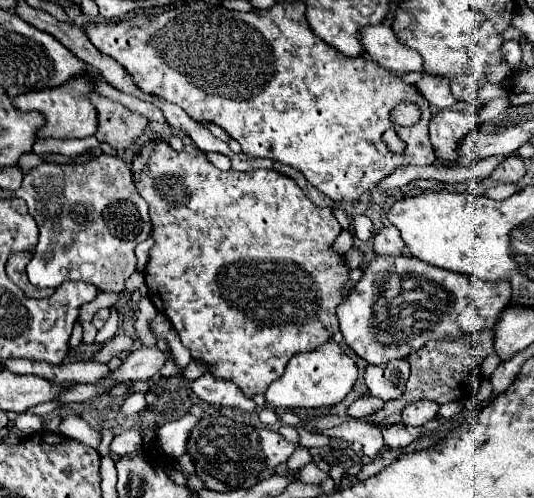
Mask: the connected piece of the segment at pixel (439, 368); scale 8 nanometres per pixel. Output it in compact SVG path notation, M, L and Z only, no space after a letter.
M481 331L473 335L465 335L461 341L429 341L427 347L415 351L407 361L411 365L411 377L407 381L407 389L399 399L387 401L383 411L375 415L367 415L361 421L369 421L379 427L397 425L401 423L401 413L405 405L415 403L419 399L431 399L435 403L449 403L449 401L465 401L477 393L481 383L481 363L485 357L493 355L493 331Z

